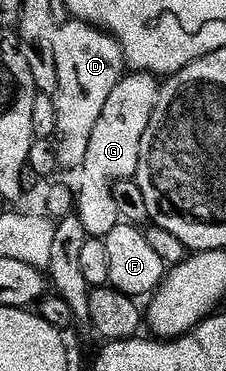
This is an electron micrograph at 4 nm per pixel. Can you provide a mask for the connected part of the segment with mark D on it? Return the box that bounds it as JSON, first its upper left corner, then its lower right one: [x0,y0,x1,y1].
[53,19,125,170]

